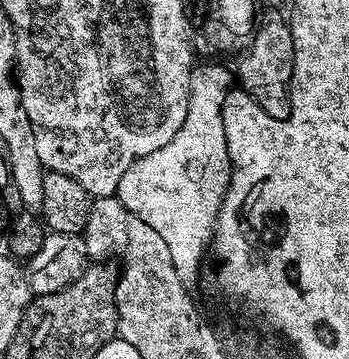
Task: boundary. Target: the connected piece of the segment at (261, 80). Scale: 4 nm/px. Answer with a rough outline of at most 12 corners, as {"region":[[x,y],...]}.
{"region":[[257,28],[238,81],[274,119],[293,116],[296,34]]}

